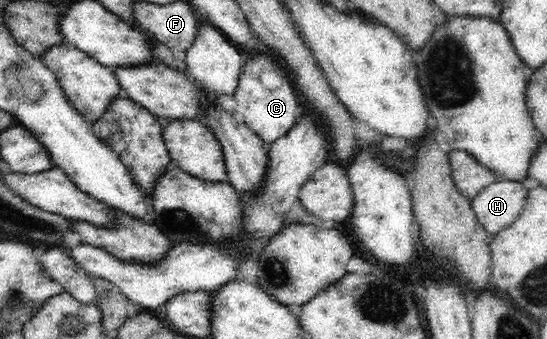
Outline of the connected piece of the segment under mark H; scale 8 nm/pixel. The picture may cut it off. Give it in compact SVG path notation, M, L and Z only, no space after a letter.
M517 180L495 181L472 199L473 213L487 234L494 237L517 220L529 192Z

